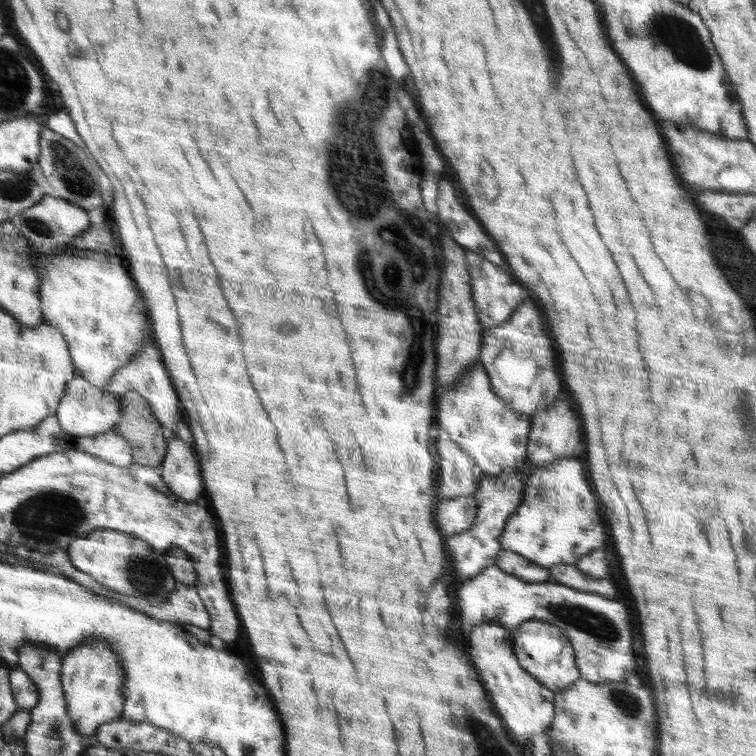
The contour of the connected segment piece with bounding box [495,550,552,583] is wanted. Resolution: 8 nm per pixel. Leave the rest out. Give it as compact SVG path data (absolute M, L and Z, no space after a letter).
M500 550L497 554L496 566L508 574L525 580L526 582L546 582L552 580L546 567L536 564L534 561L524 558L520 554L509 550Z

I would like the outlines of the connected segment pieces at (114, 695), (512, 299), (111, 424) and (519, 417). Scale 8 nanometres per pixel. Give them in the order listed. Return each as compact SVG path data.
M91 638L66 654L62 661L60 683L68 703L67 715L76 727L78 735L95 737L102 724L120 718L124 712L122 693L125 678L121 660L107 642Z
M471 251L465 252L465 258L471 278L472 298L482 331L501 326L511 318L517 306L529 297L528 291L516 283L502 267L489 262L486 258Z
M79 374L72 377L66 385L65 393L60 399L55 412L58 424L68 436L93 437L112 431L121 419L121 395L115 395L88 382Z
M479 360L453 386L436 395L435 421L469 454L486 474L512 474L527 458L527 440L531 417L512 410L492 390L487 372Z

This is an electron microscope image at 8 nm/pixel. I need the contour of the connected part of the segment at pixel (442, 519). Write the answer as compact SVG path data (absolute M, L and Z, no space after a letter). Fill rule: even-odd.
M473 495L453 499L438 499L435 504L435 523L442 534L466 532L477 515Z

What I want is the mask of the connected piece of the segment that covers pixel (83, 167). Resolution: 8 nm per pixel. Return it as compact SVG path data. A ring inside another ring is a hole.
M46 126L40 129L40 154L37 163L43 170L44 178L50 185L50 195L59 197L78 208L92 210L103 205L100 191L100 183L96 172L97 162L92 158L86 149L78 148L68 138L50 130Z

